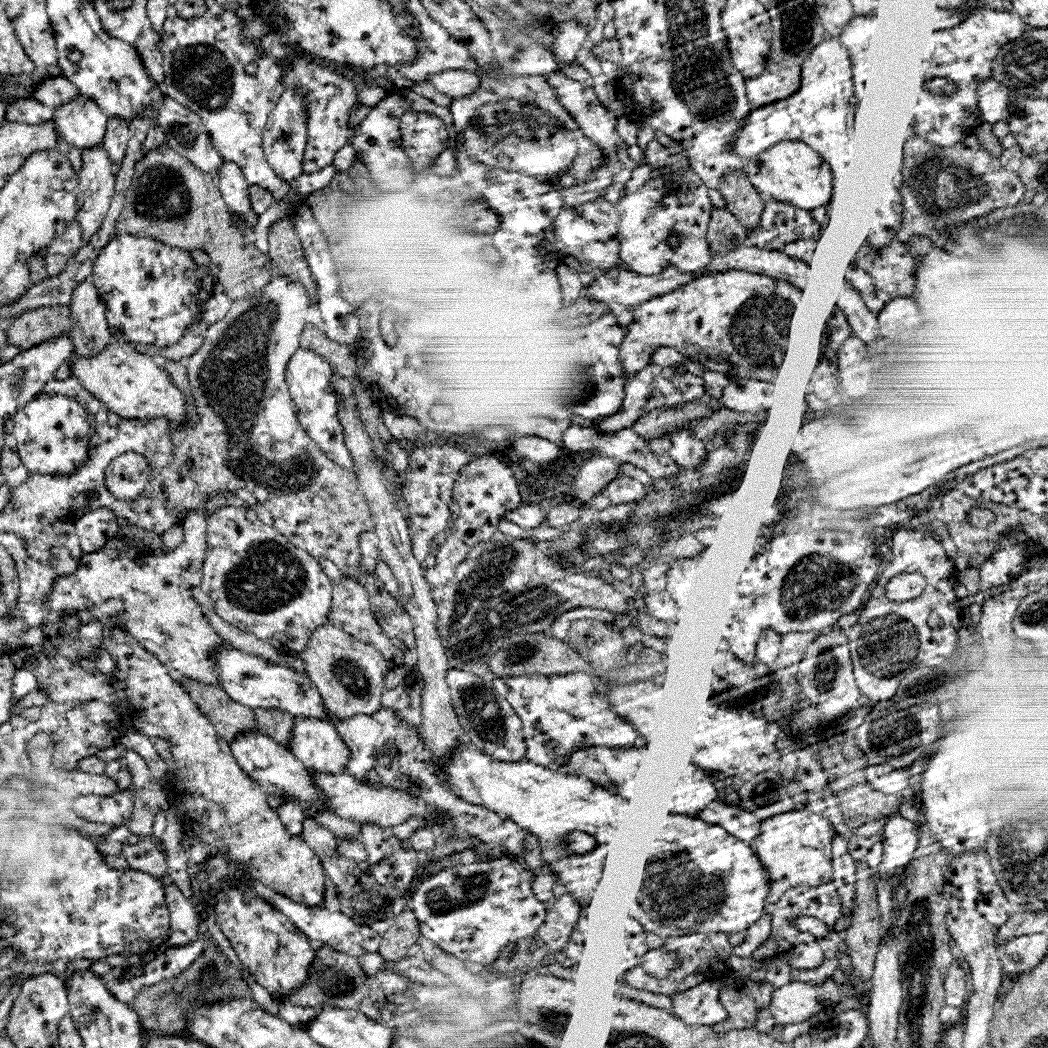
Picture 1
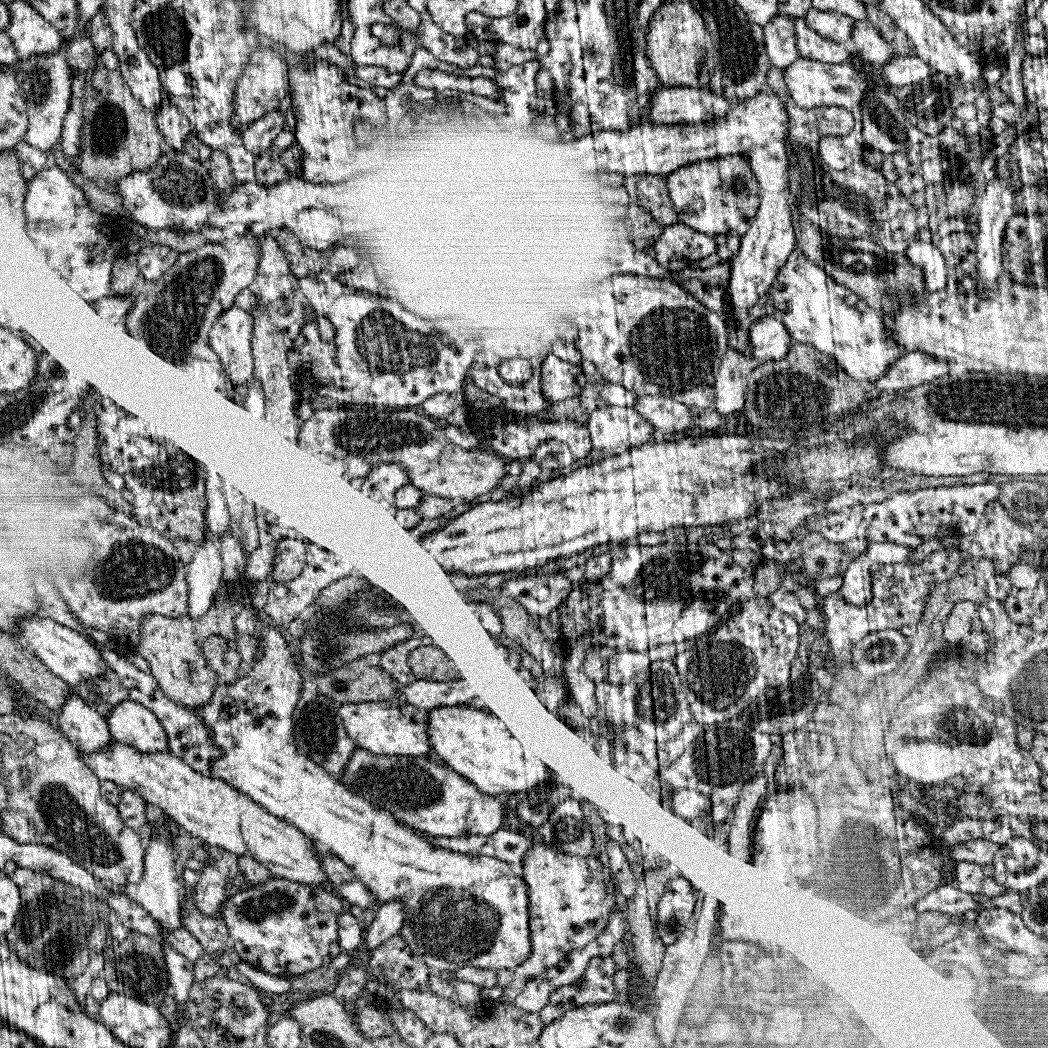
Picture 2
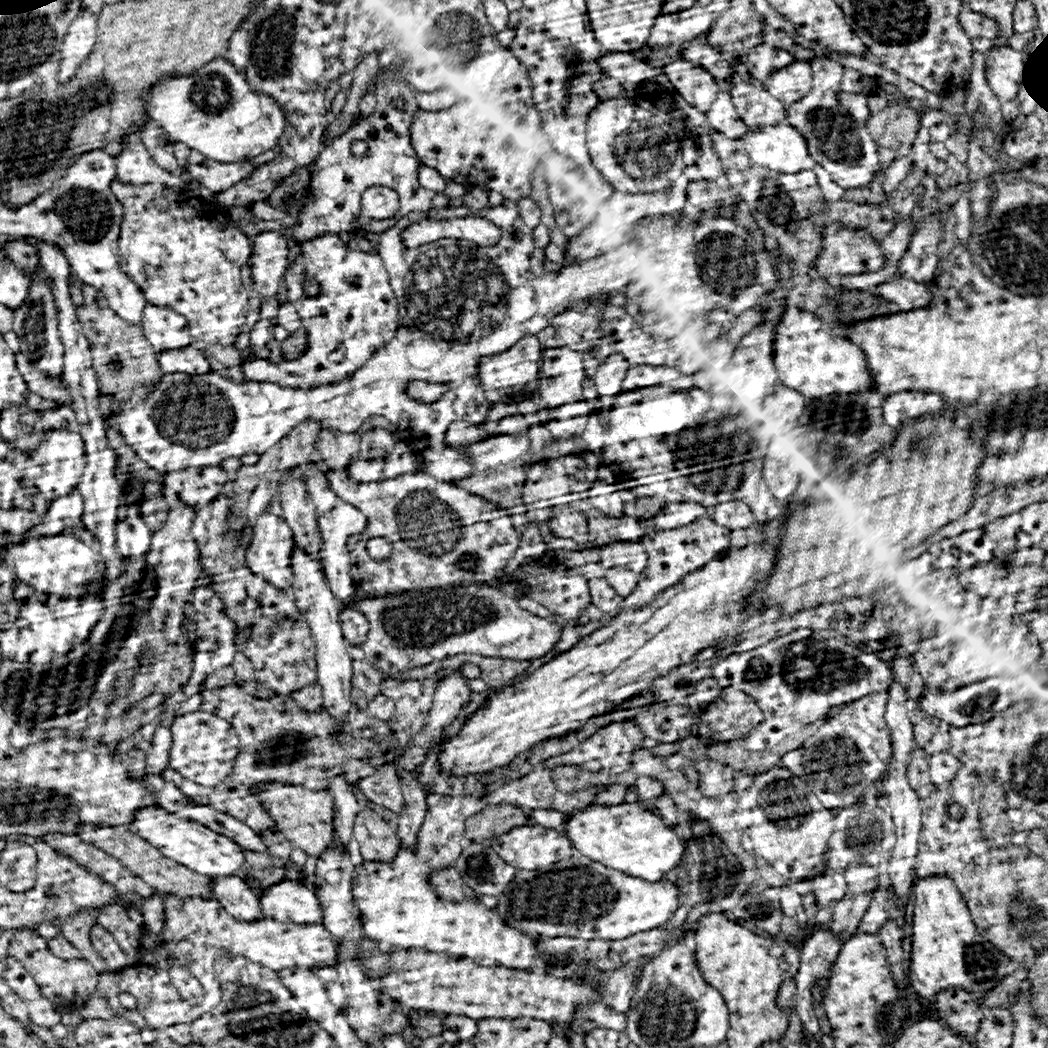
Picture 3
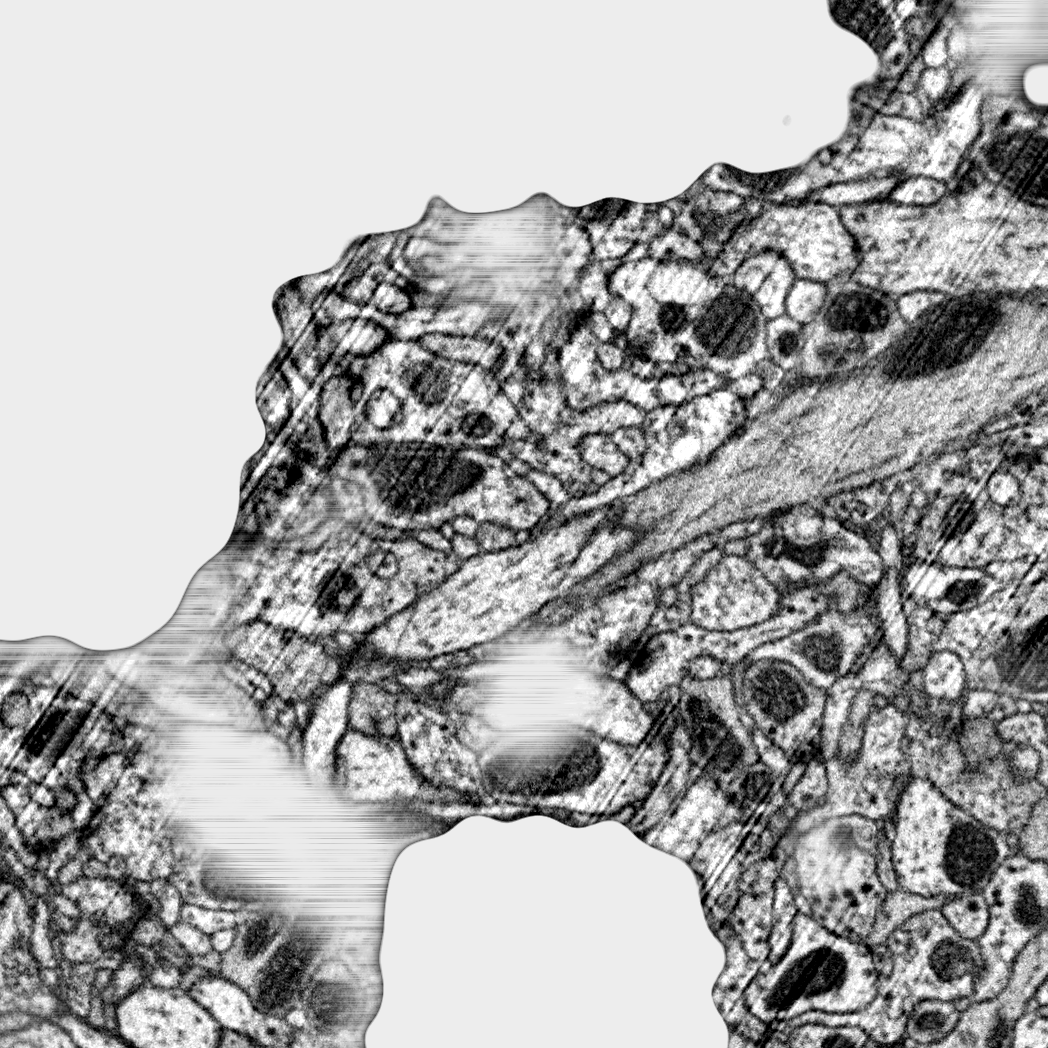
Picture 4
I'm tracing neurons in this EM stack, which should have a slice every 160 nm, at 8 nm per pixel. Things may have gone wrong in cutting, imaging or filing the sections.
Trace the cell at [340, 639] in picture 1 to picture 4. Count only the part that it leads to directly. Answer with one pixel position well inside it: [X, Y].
[295, 666]

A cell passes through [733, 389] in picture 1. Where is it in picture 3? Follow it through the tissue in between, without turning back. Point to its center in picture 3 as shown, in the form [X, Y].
[735, 516]

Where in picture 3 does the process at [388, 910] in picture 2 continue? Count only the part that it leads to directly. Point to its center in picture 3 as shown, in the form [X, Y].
[620, 986]

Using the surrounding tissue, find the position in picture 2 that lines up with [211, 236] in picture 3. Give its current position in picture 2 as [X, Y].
[230, 23]

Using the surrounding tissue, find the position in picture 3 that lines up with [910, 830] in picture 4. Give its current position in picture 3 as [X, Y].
[921, 947]

